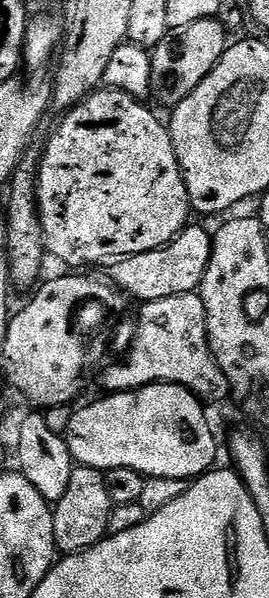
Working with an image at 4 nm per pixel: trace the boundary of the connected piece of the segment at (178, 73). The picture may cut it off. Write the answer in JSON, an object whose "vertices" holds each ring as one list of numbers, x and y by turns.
{"vertices":[[219,17,198,20,198,24,190,24,184,30,175,34,170,32,158,44,155,50,151,51,152,71,150,80,152,81,153,99,157,98,165,108,177,106,218,64,218,60,228,51,230,45,230,34,224,30,224,26]]}

